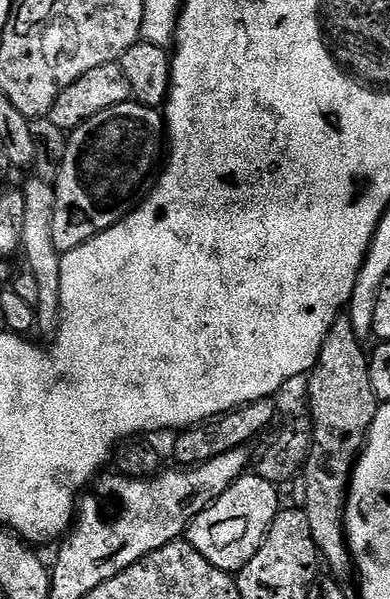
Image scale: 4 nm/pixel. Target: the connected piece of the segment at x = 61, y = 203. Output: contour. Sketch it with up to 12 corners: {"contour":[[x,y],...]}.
{"contour":[[130,102],[67,136],[54,187],[64,254],[137,207],[163,148]]}

